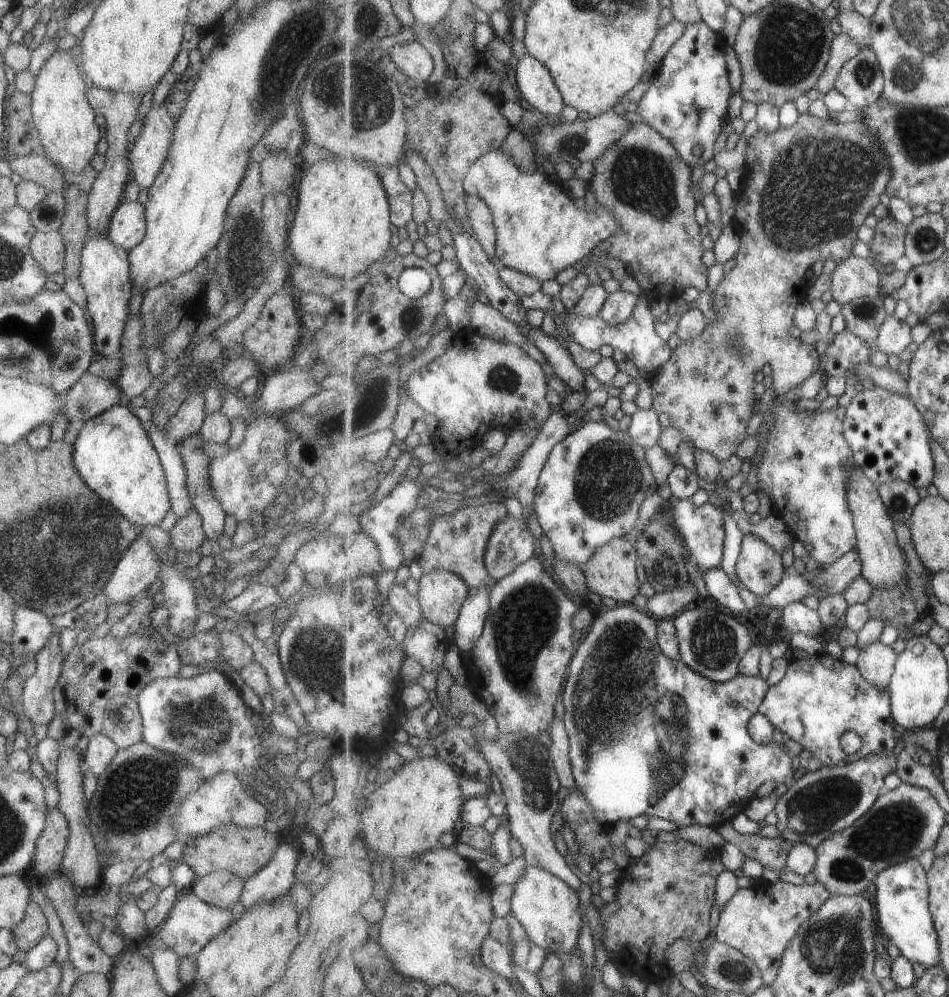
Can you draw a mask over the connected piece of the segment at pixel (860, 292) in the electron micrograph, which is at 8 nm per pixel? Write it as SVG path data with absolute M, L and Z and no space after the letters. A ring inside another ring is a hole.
M857 253L837 263L832 280L832 295L843 306L860 297L878 298L884 277L870 257L864 258Z

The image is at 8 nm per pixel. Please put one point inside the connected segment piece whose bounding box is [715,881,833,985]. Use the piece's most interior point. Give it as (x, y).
(762, 920)

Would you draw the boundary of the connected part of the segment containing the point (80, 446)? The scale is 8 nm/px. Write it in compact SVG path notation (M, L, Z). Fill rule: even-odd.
M123 401L111 409L105 410L102 414L81 423L77 428L79 432L72 446L72 464L83 483L104 502L113 506L130 524L139 529L158 525L170 511L170 504L166 477L148 438L146 426L141 424Z

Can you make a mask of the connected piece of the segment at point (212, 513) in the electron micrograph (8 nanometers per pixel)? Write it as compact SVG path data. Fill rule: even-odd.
M198 433L175 444L183 458L183 466L186 472L186 487L192 503L192 508L199 514L204 538L211 543L217 542L223 537L224 516L218 501L210 494L208 462L204 453L200 450L203 442Z

